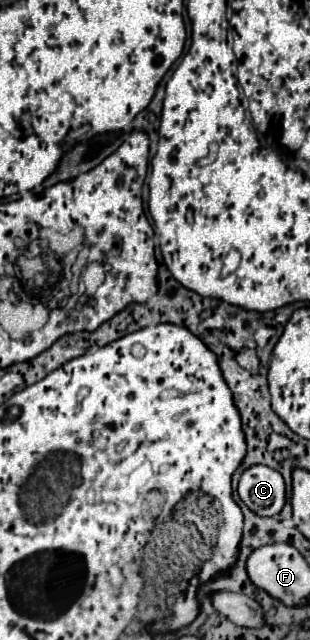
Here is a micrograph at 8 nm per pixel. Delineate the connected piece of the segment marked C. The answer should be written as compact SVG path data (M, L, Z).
M254 465L244 471L238 485L240 499L260 517L274 517L286 503L286 483L276 469Z

